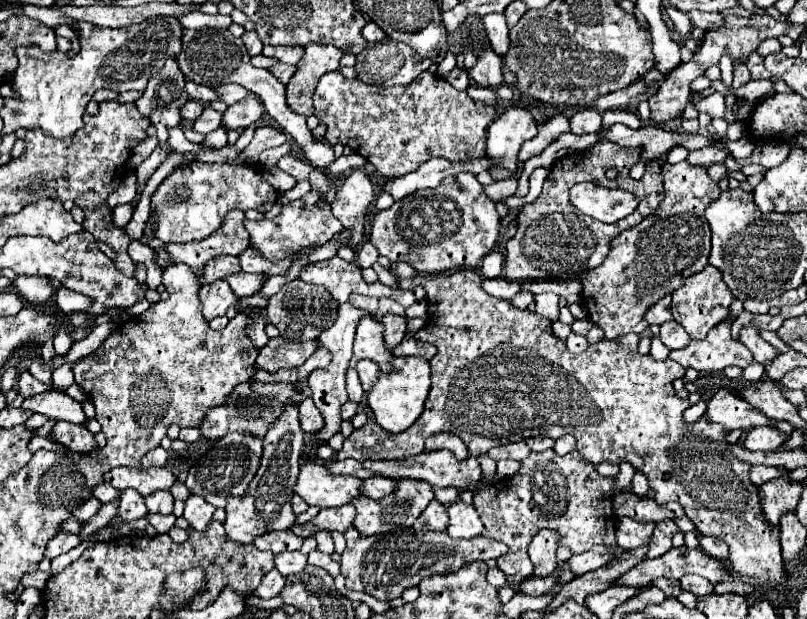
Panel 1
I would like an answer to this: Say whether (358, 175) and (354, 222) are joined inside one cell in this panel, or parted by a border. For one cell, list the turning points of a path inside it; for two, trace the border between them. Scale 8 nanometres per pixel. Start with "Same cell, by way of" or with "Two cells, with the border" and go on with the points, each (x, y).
Same cell, by way of (361, 200)

